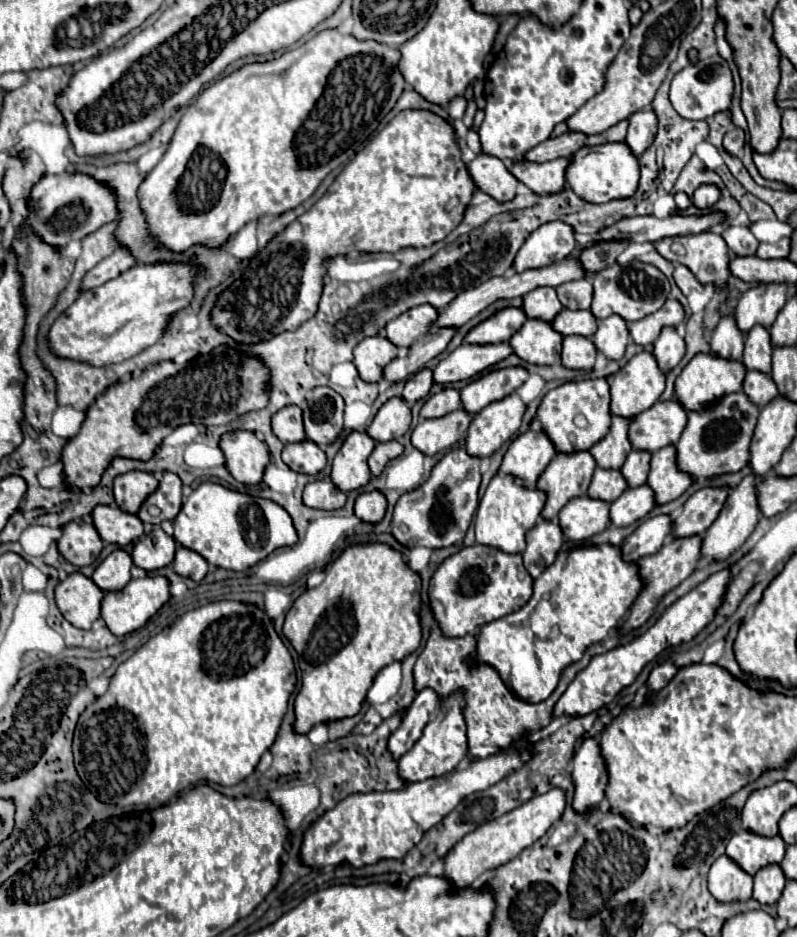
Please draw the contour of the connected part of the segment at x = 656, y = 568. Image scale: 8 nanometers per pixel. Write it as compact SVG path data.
M698 535L696 537L688 537L688 539L672 539L672 541L668 539L668 541L664 541L664 545L662 545L662 549L658 553L642 557L642 559L636 561L638 575L642 579L642 591L638 593L636 601L632 603L628 619L618 629L620 635L628 635L630 631L642 627L650 619L650 615L654 613L654 609L660 603L660 599L668 591L672 591L676 585L680 585L696 569L698 559L700 559L700 543L702 543L702 539Z

